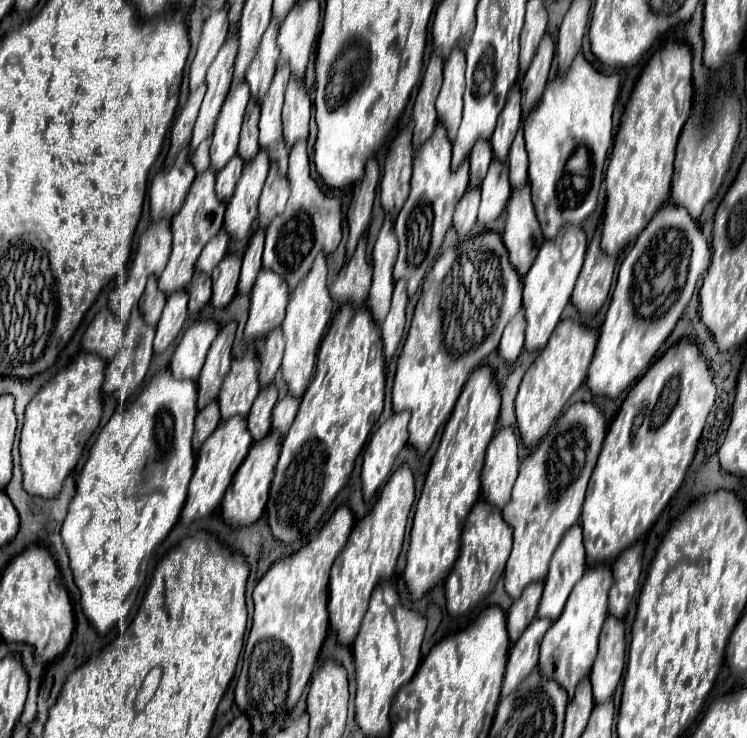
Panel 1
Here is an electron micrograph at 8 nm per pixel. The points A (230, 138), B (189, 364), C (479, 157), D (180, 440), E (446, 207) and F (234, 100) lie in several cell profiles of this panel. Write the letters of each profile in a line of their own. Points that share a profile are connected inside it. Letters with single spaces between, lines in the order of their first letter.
A F
B
C
D
E

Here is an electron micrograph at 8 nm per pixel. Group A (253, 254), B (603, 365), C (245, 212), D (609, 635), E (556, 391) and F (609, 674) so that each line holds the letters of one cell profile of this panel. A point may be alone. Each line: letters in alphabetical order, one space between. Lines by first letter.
A
B
C
D F
E

